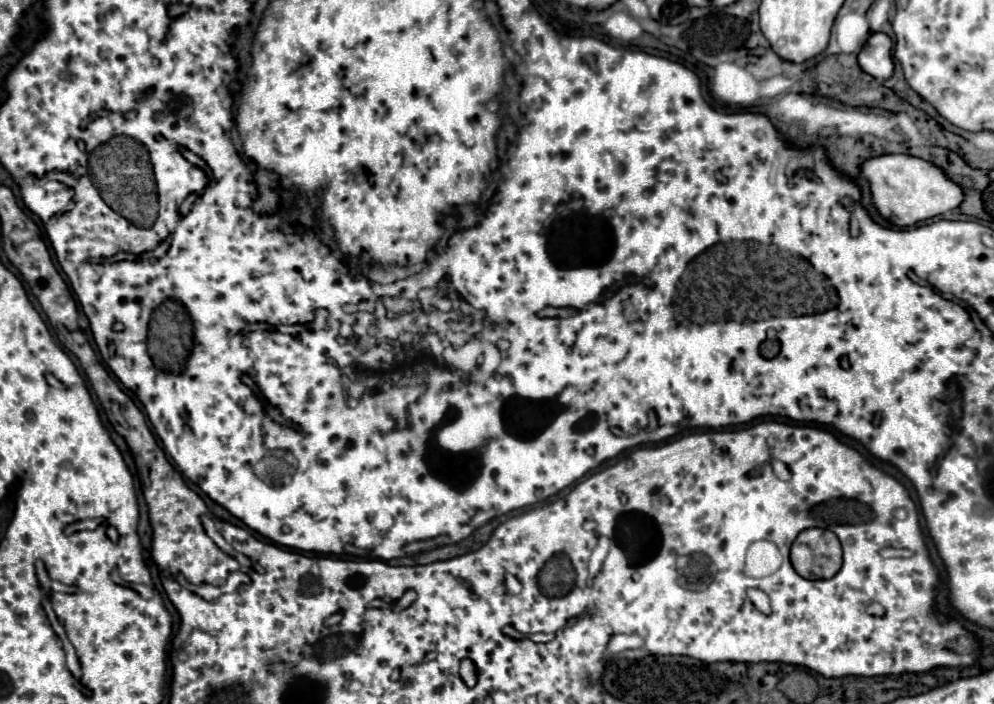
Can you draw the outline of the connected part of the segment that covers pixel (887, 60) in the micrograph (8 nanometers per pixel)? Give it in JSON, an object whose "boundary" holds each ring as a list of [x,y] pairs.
{"boundary":[[[872,33],[872,37],[864,43],[862,51],[858,53],[858,65],[862,67],[862,71],[866,71],[878,81],[892,77],[894,63],[890,37],[886,33]]]}

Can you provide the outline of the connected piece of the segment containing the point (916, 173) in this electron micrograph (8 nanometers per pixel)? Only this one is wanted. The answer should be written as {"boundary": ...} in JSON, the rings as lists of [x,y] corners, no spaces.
{"boundary":[[[880,155],[868,159],[862,167],[870,181],[870,191],[876,209],[896,227],[910,227],[918,221],[932,219],[962,205],[964,189],[946,177],[946,173],[930,161],[912,155]]]}

